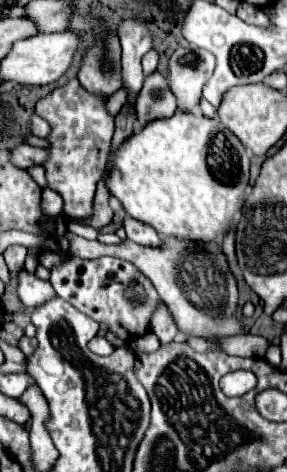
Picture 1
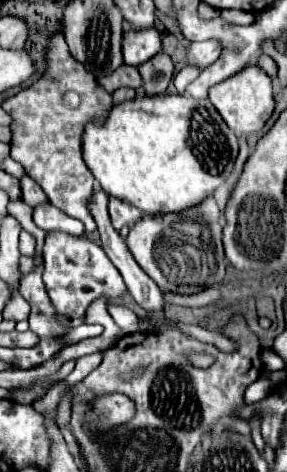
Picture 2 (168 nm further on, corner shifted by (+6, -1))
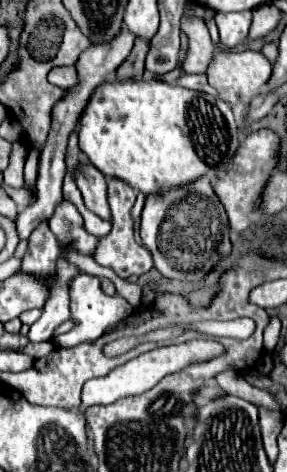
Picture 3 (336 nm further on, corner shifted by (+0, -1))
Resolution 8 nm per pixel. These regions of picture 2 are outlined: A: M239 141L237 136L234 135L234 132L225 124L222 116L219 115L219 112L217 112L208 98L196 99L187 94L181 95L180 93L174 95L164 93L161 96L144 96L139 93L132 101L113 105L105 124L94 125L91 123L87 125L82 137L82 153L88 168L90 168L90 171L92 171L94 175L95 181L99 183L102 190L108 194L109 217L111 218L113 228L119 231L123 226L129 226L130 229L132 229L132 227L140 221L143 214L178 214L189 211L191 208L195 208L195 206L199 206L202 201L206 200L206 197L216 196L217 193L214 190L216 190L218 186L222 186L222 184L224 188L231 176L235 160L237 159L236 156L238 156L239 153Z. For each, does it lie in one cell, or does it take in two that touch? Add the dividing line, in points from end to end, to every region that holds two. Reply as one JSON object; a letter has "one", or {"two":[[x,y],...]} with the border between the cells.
{"A":{"two":[[109,197],[113,196],[127,201],[143,213]]}}

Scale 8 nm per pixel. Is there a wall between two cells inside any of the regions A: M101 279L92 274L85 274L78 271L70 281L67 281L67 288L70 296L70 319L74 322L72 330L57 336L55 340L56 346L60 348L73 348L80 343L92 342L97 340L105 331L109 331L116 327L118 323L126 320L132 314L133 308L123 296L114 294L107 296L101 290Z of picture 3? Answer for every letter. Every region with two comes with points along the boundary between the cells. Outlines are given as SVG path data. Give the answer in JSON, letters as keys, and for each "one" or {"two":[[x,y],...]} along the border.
{"A":"one"}

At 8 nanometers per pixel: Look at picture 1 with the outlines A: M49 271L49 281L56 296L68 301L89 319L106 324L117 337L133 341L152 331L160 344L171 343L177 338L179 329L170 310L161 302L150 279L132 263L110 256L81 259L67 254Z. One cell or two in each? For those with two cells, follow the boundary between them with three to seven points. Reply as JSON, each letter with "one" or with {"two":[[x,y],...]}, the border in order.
{"A":{"two":[[160,301],[150,317],[149,330]]}}

